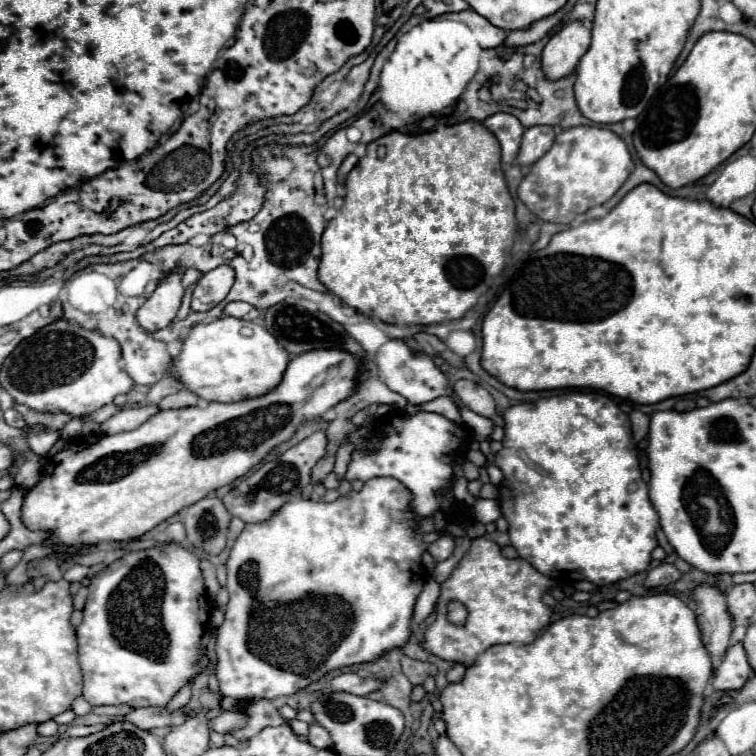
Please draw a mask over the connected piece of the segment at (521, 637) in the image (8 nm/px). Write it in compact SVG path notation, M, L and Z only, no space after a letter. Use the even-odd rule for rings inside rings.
M474 538L458 568L442 584L438 614L436 620L426 628L422 646L426 652L442 660L458 662L468 668L484 650L494 644L528 644L544 626L548 626L552 616L552 610L542 602L542 594L558 586L562 584L540 574L526 560L504 558L496 542L486 538ZM452 600L466 606L468 618L464 624L448 622L446 608Z

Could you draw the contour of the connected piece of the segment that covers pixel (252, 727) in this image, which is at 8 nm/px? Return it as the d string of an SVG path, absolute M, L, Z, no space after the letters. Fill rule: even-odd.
M250 700L250 704L246 706L246 714L250 716L250 722L234 732L234 736L238 736L240 740L254 738L266 726L284 724L284 718L278 714L272 700Z

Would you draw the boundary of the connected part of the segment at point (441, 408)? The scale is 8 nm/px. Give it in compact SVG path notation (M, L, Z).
M440 396L440 398L436 398L436 400L428 402L428 404L424 404L424 410L426 410L426 412L442 414L442 416L446 416L448 420L452 420L452 422L456 422L456 424L464 424L464 420L462 420L462 416L460 416L456 404L454 404L448 396Z

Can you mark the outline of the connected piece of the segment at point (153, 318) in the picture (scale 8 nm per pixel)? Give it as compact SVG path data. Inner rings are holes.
M170 270L168 276L158 284L158 288L148 296L148 300L138 308L136 312L138 324L148 332L156 332L168 326L180 308L182 296L184 296L182 272Z

